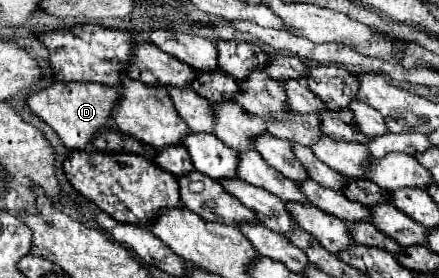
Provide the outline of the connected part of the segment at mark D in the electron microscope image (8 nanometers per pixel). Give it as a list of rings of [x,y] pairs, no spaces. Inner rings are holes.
[[[53,82],[47,90],[27,98],[33,114],[45,120],[69,150],[85,150],[97,132],[109,126],[113,108],[119,104],[119,92],[95,82]]]

